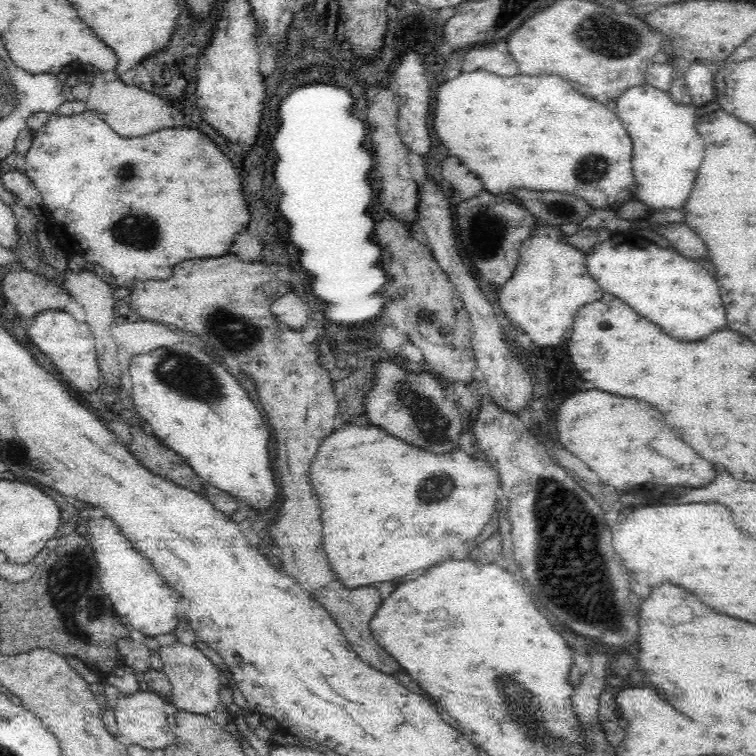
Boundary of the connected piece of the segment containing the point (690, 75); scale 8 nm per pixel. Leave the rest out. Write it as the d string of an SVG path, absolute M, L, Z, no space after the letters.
M696 61L690 65L686 70L685 83L692 97L691 104L696 108L715 100L714 74L707 62Z

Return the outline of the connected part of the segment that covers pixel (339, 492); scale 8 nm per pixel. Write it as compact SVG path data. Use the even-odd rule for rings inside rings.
M346 424L332 432L316 450L311 474L322 508L324 550L346 588L390 582L434 566L450 540L466 542L484 530L501 486L499 474L485 454L476 457L459 446L436 454L410 446L372 424ZM440 476L448 478L448 486L452 486L444 498L442 486L446 484ZM440 500L448 500L448 504L440 504Z

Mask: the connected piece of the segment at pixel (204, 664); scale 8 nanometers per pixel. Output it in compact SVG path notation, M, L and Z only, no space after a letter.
M176 641L171 646L161 647L157 654L162 660L165 676L172 685L170 703L174 704L177 710L213 716L220 709L220 678L222 675L194 644L189 646Z

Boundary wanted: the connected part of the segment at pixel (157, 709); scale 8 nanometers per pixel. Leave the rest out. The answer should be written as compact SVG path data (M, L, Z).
M139 691L130 695L121 695L117 700L115 711L118 731L123 739L148 750L165 749L169 744L172 744L175 741L175 735L169 728L167 715L164 711L165 702L153 692Z

